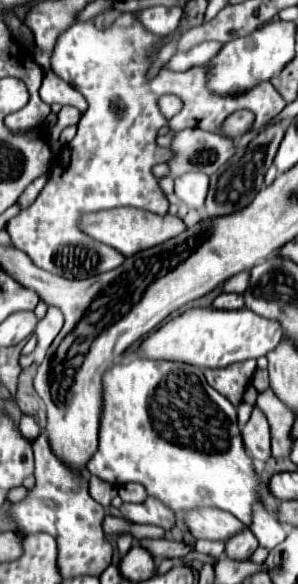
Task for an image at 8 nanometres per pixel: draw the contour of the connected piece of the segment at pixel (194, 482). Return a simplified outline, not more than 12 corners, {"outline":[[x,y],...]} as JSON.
{"outline":[[200,368],[104,372],[90,472],[250,524],[236,408]]}

